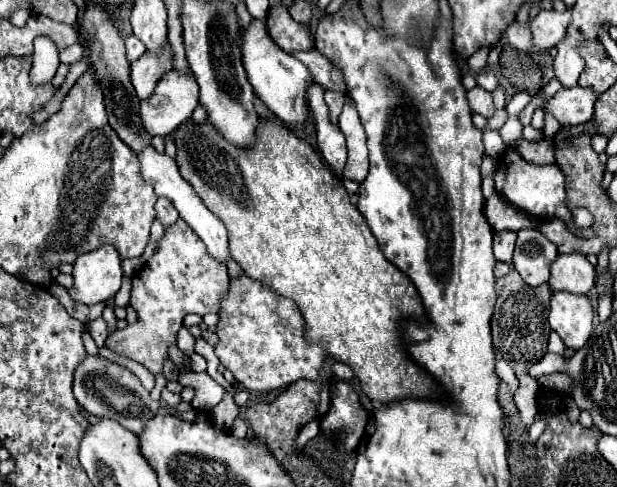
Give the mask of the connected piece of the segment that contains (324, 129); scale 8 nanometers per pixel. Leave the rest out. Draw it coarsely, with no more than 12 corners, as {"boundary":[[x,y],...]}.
{"boundary":[[323,87],[307,91],[315,115],[317,145],[325,163],[343,177],[347,147],[329,123]]}

